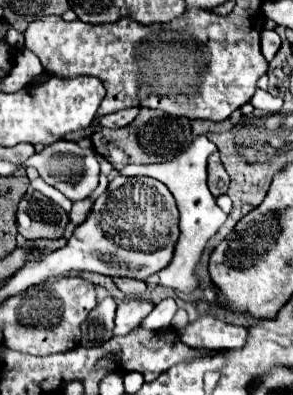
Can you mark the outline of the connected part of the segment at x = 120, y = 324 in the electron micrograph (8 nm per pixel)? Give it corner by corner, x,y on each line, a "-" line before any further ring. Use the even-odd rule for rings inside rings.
129,299
117,305
117,315
115,315
115,329
113,335
121,337
131,333
139,323
153,311
155,303
145,301
145,299

